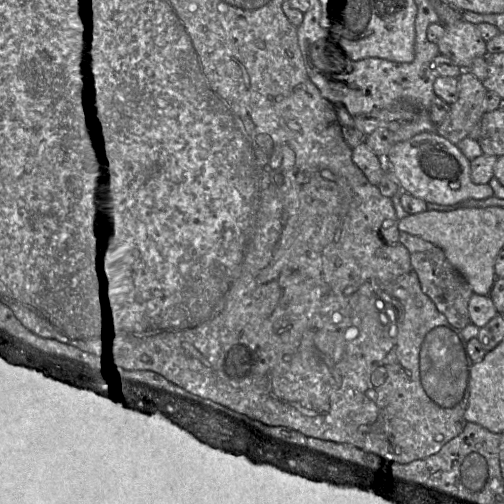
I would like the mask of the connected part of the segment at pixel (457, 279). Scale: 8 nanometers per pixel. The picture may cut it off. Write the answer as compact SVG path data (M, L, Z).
M400 232L399 240L409 252L411 265L418 276L422 291L452 326L462 330L470 323L468 305L473 295L466 279L451 265L444 251L438 246L406 232Z

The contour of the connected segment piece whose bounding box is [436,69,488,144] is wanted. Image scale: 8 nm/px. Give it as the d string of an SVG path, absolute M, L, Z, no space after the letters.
M468 69L458 77L458 99L450 105L445 119L437 125L436 133L453 144L468 137L485 113L484 97L488 90Z

